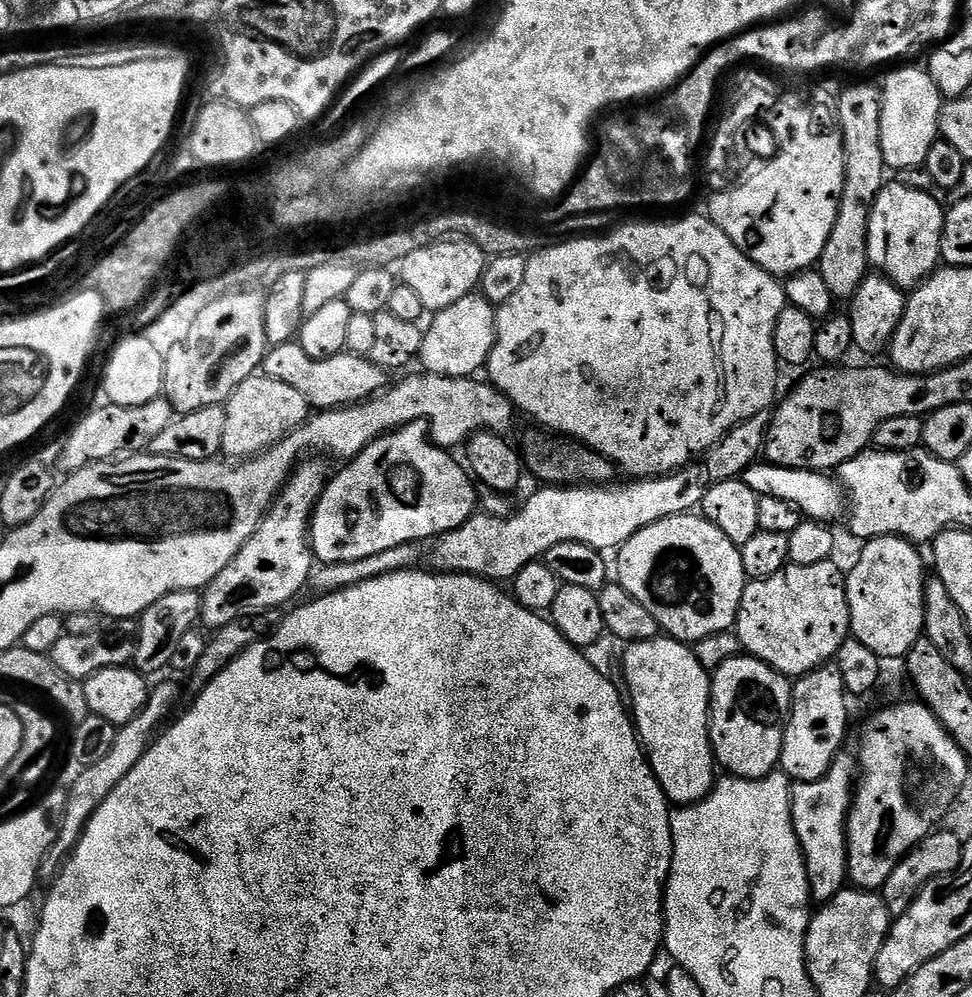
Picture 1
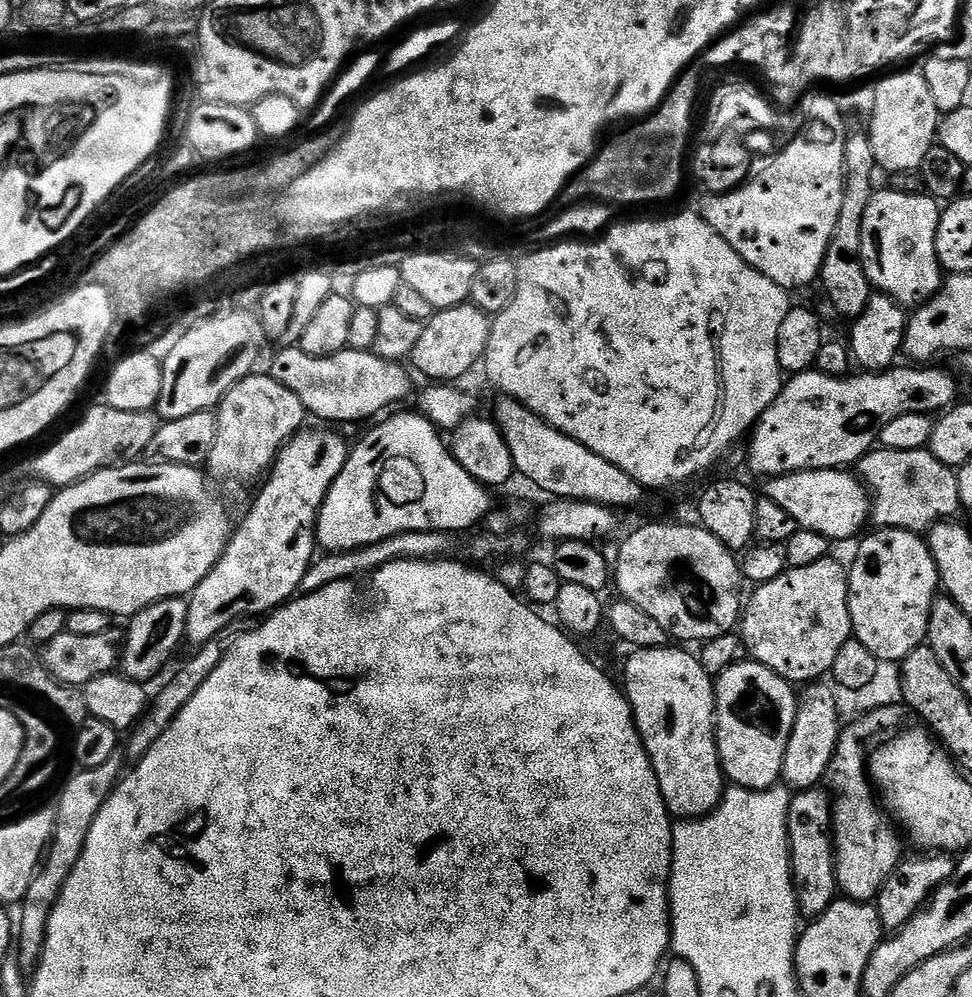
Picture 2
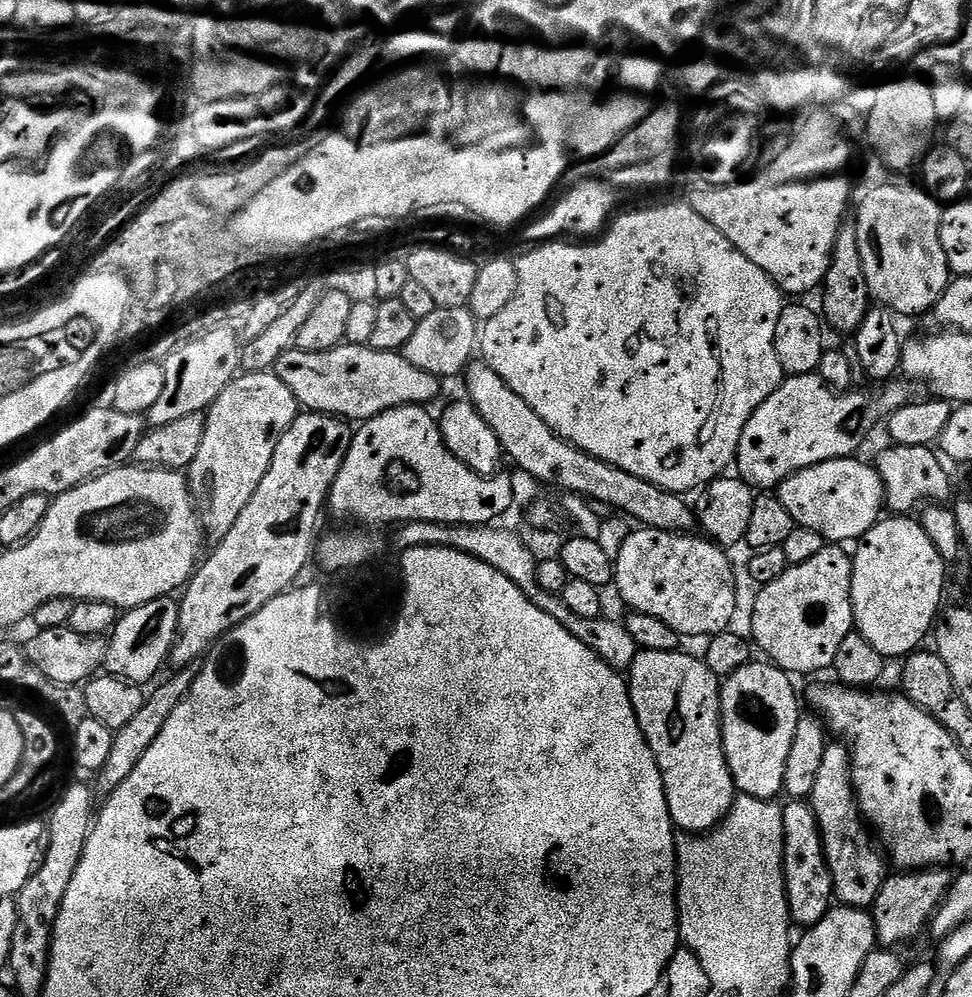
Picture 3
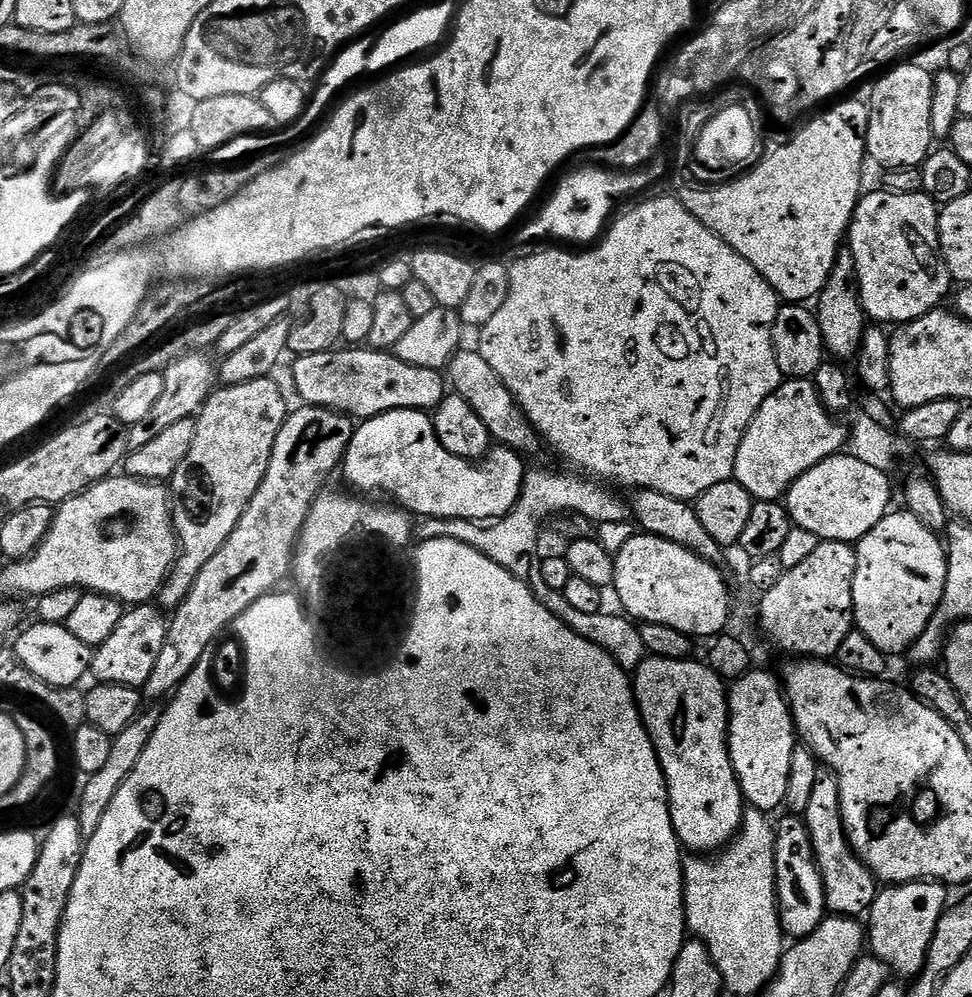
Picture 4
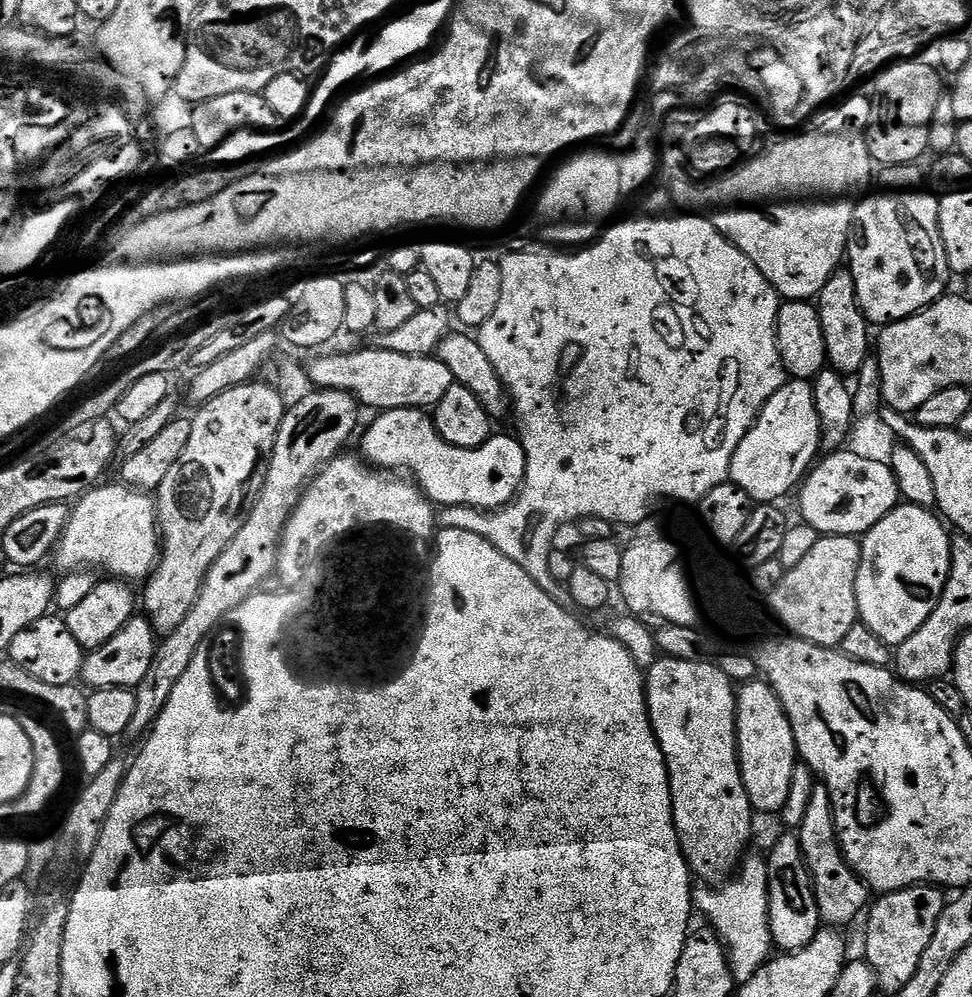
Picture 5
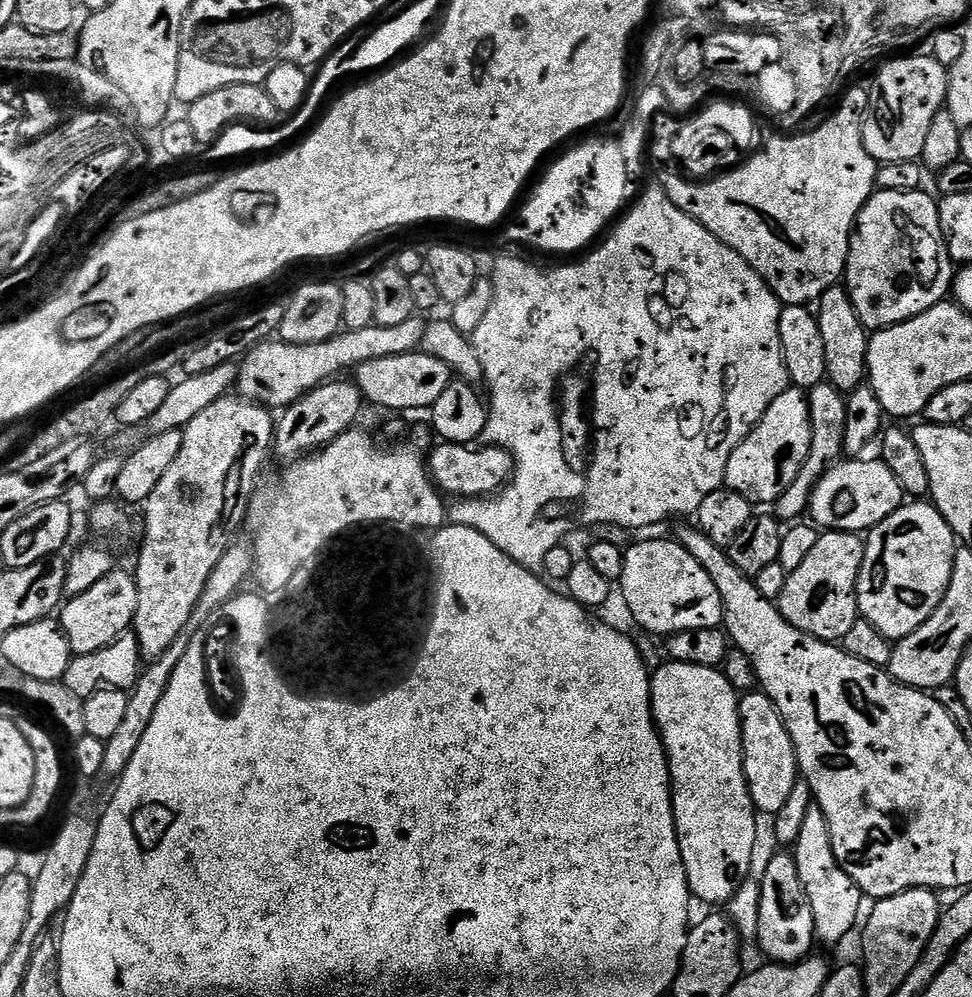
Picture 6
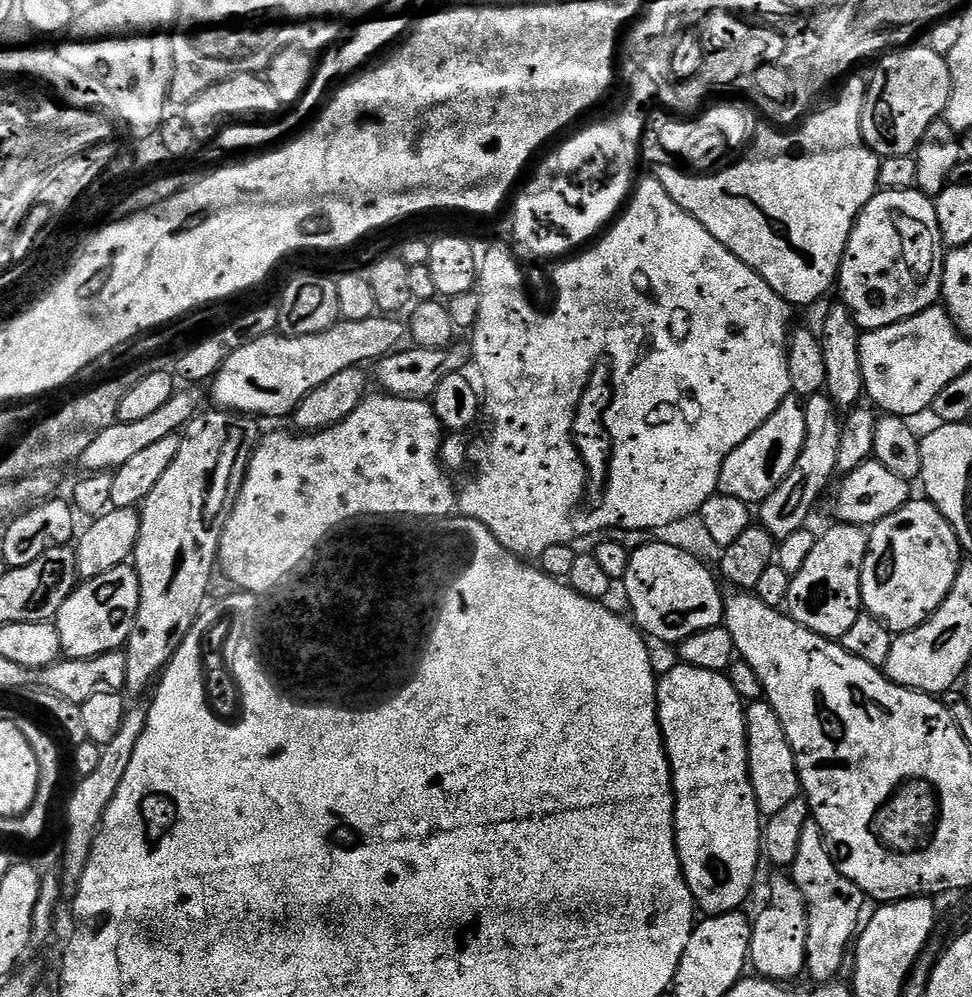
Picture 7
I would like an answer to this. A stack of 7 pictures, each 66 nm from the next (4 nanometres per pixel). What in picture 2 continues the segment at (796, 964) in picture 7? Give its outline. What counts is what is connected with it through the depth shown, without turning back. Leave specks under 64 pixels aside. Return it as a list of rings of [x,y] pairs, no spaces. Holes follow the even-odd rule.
[[[819,787],[797,791],[790,802],[786,818],[788,849],[792,855],[792,881],[800,915],[818,918],[837,899],[836,845],[832,843],[832,797]]]

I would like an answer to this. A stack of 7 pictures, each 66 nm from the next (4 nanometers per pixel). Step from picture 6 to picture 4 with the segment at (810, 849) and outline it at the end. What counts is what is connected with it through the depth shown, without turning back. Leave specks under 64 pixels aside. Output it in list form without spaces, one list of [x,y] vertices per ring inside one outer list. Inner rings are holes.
[[[822,770],[818,774],[818,782],[814,782],[810,802],[802,815],[806,830],[810,830],[810,842],[816,865],[822,874],[827,911],[837,916],[863,917],[876,901],[878,881],[876,875],[858,859],[856,851],[848,841],[848,835],[844,833],[838,782],[832,771]]]

